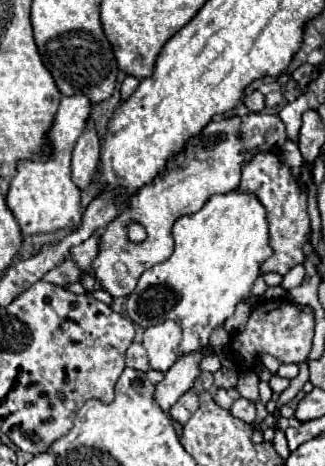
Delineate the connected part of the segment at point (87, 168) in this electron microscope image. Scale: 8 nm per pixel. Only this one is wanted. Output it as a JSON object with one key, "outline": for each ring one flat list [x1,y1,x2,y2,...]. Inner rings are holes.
{"outline":[[87,122,85,132,77,140,77,146,73,150,73,182,79,190,85,190,93,178,97,176,97,166,99,166,99,138,95,132,93,122]]}

